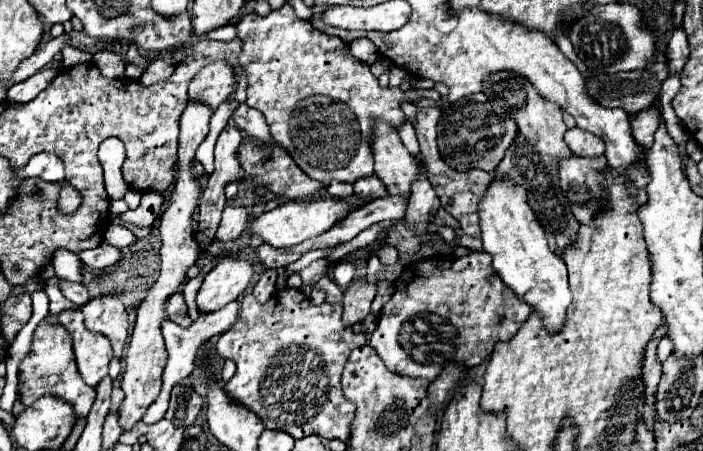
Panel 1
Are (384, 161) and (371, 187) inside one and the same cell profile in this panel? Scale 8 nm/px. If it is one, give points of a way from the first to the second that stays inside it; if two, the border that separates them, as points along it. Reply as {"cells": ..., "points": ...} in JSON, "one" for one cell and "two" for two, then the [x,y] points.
{"cells":"two","points":[[373,175],[375,175],[377,178],[379,178],[381,182],[383,182],[385,188],[387,189],[388,195]]}

